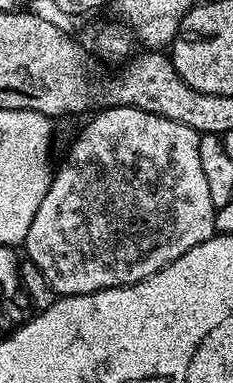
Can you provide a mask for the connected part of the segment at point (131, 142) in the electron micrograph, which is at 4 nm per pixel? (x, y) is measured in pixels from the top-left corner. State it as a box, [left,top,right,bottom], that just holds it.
[22,107,217,296]

